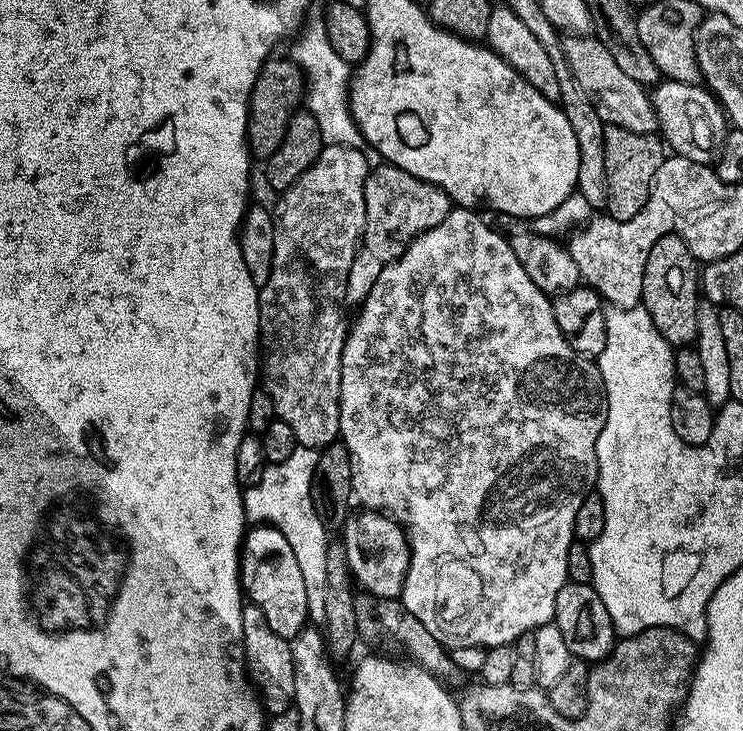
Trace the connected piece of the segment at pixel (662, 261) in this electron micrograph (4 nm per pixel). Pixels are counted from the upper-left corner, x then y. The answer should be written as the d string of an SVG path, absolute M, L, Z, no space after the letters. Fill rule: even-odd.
M675 234L658 238L658 242L650 246L650 254L646 258L640 299L658 334L662 334L662 338L671 346L688 346L695 341L696 309L701 292L702 272L696 256L688 249L683 238Z

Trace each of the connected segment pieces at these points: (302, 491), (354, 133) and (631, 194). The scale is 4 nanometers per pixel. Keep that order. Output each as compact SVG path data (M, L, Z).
M296 447L286 462L268 464L258 479L243 489L244 514L253 525L276 528L290 542L294 558L302 569L302 583L306 585L306 606L322 610L326 606L326 556L330 541L329 529L318 518L312 505L314 466L318 466L319 451L315 448Z
M316 18L309 22L293 44L290 56L303 71L307 82L306 111L314 118L314 122L318 122L318 130L322 134L325 145L337 144L363 149L364 135L360 133L360 128L352 119L352 109L348 107L350 80L344 77L344 67L348 64L347 62L340 64L342 58L335 53L321 19Z
M607 125L604 130L604 157L606 158L607 215L615 220L634 218L646 206L650 186L658 166L666 158L666 148L661 137L647 132L635 132L622 126Z

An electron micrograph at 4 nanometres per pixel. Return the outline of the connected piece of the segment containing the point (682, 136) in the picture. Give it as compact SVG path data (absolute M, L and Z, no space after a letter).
M664 78L651 89L650 95L663 143L675 155L685 156L699 164L711 165L724 142L726 113L711 91L699 83L697 84L686 80Z

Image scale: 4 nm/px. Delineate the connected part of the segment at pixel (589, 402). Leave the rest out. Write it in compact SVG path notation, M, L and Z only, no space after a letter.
M453 207L438 226L426 230L417 236L407 250L401 254L400 259L386 266L382 274L370 286L370 294L366 294L364 303L359 305L356 321L351 321L350 331L344 337L344 349L340 359L340 434L339 439L346 446L346 450L352 459L352 491L357 501L364 503L363 507L368 510L379 510L385 514L391 514L401 525L406 526L406 535L410 545L410 555L408 557L408 573L404 579L404 591L402 599L406 610L438 638L440 644L451 650L462 646L478 646L482 649L512 644L519 636L541 628L544 624L553 623L556 614L556 603L558 602L558 590L562 590L564 584L569 583L568 571L566 570L566 554L568 547L574 543L574 522L575 516L582 506L582 502L587 498L589 492L596 488L596 471L598 470L598 458L596 457L596 443L598 434L602 434L602 426L608 417L608 392L604 389L604 379L599 367L589 357L574 355L571 343L567 336L558 330L558 322L554 318L552 309L553 301L549 293L543 292L534 282L530 282L530 274L522 270L522 262L514 254L511 243L504 240L480 217L479 211L471 208Z

